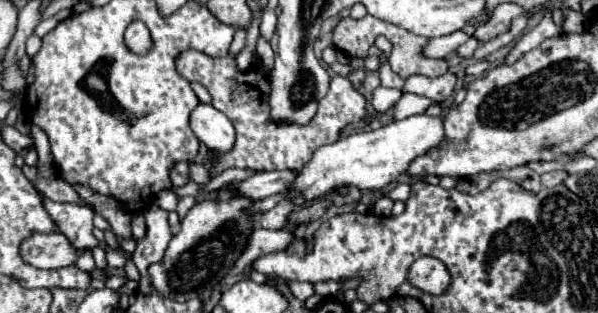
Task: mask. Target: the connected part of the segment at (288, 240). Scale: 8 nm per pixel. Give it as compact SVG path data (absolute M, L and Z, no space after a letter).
M257 227L249 239L247 249L243 251L243 255L239 257L239 261L235 263L231 273L241 273L247 265L251 265L255 259L269 255L269 253L277 253L287 249L291 243L295 241L293 231L289 229L279 229L279 231L269 231L269 229L261 229Z

